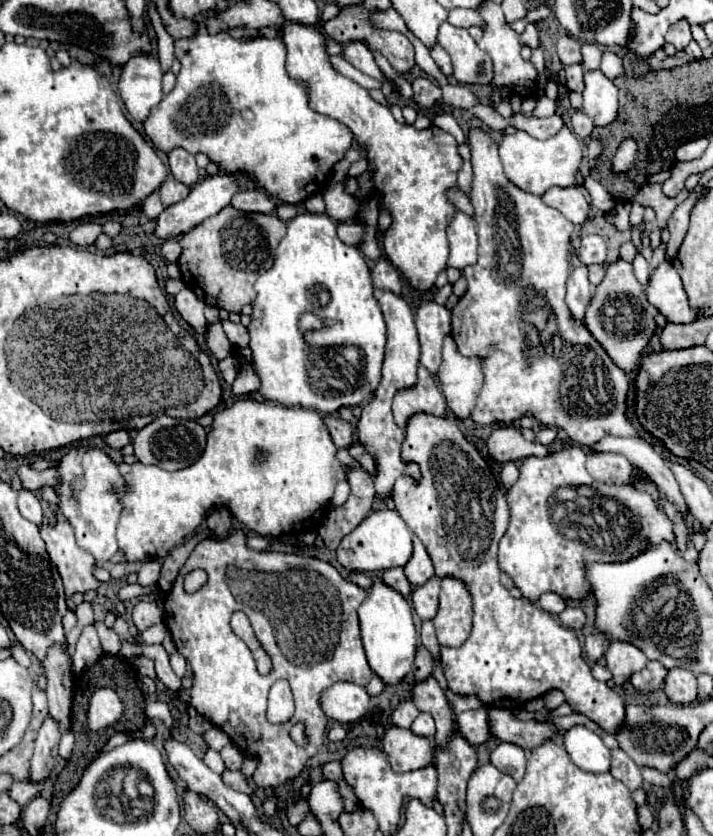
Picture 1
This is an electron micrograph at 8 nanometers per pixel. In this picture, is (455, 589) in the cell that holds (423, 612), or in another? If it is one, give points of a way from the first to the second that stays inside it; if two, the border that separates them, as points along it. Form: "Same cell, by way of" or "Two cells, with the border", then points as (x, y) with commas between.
Two cells, with the border (432, 620), (433, 618), (435, 618), (438, 612), (438, 595), (440, 592), (441, 583), (440, 577)

